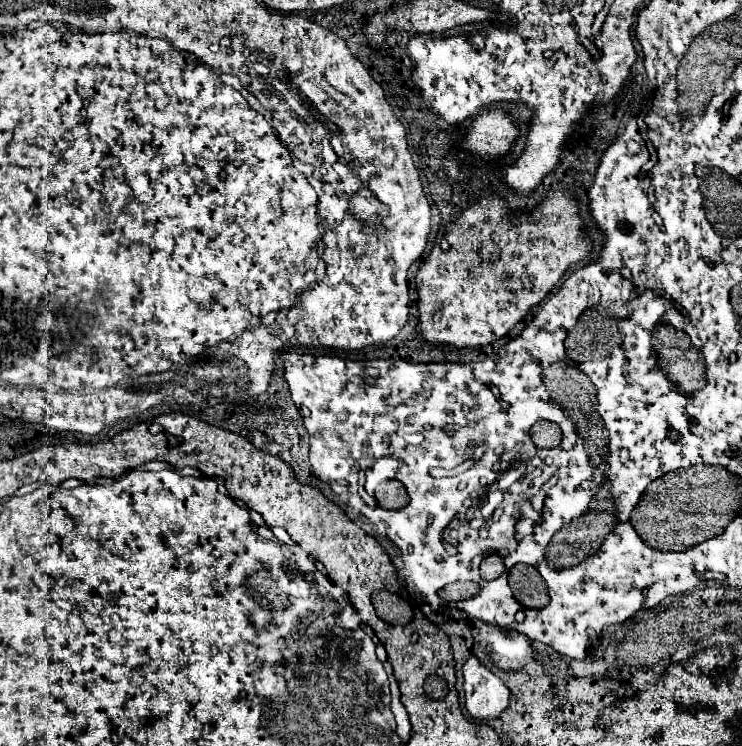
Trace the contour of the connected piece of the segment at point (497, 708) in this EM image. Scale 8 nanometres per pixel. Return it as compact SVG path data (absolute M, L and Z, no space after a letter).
M474 655L462 667L466 709L474 719L496 719L510 699L508 687Z

